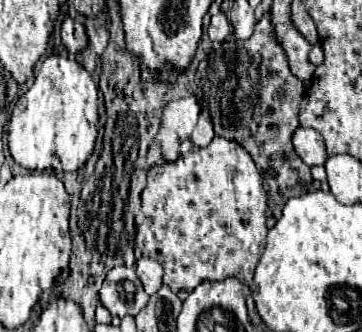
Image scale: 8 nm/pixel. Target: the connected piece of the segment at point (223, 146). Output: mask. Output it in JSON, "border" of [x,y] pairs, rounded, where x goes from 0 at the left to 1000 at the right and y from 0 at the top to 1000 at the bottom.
{"border":[[[594,410],[572,446],[533,440],[489,488],[412,506],[406,560],[390,578],[390,633],[401,663],[378,687],[378,747],[395,771],[450,801],[450,855],[478,880],[533,880],[566,843],[616,843],[627,831],[649,831],[677,855],[699,849],[699,813],[721,777],[738,711],[738,578],[699,476],[655,428]]]}

